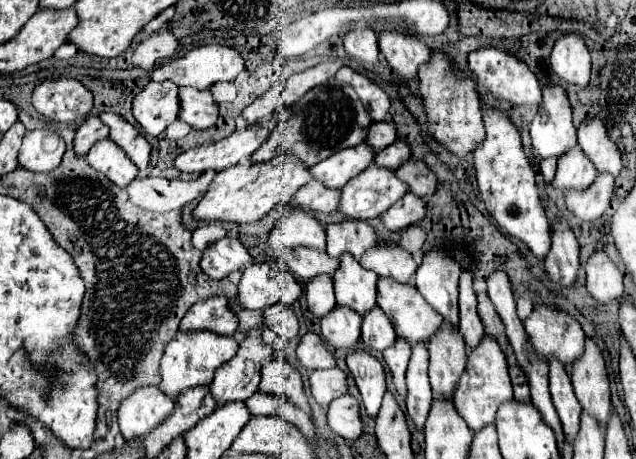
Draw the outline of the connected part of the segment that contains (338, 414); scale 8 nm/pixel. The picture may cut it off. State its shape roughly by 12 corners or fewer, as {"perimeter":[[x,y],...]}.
{"perimeter":[[352,395],[334,399],[328,425],[344,439],[362,433],[360,405]]}

